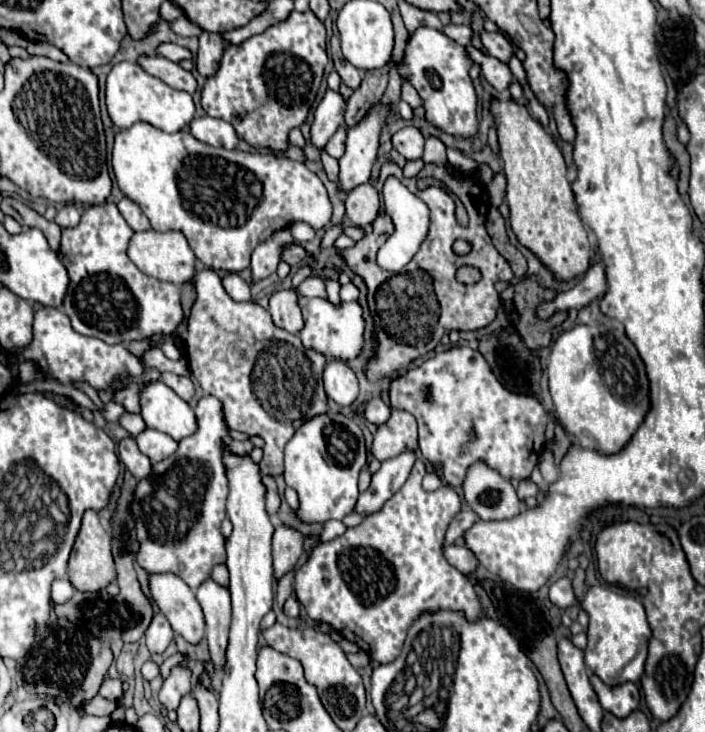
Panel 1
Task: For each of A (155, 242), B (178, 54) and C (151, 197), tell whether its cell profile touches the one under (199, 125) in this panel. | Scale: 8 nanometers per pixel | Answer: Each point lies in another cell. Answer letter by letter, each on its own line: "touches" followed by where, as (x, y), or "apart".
A: apart
B: apart
C: touches (209, 144)

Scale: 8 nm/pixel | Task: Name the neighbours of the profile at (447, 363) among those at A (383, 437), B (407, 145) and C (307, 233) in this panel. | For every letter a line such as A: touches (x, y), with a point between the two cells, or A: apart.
A: touches (416, 422)
B: apart
C: apart

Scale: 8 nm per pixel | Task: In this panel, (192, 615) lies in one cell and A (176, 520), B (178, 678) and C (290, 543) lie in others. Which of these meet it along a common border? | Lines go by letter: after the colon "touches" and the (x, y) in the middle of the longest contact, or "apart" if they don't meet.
A: touches (176, 576)
B: apart
C: apart

